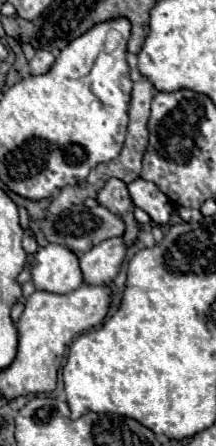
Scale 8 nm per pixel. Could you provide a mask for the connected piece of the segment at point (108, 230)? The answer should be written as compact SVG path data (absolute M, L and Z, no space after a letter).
M75 205L73 209L67 209L65 213L61 213L57 217L55 215L45 217L41 221L41 229L49 243L65 243L65 247L73 249L75 253L85 253L99 241L105 241L111 237L121 237L125 233L125 221L101 205L93 207L93 209L87 209L85 205Z

